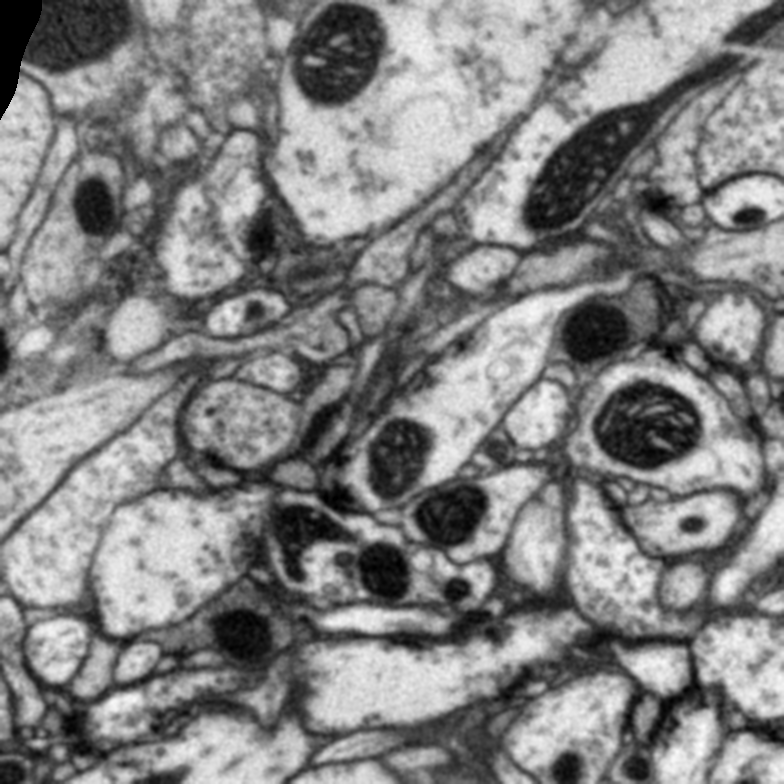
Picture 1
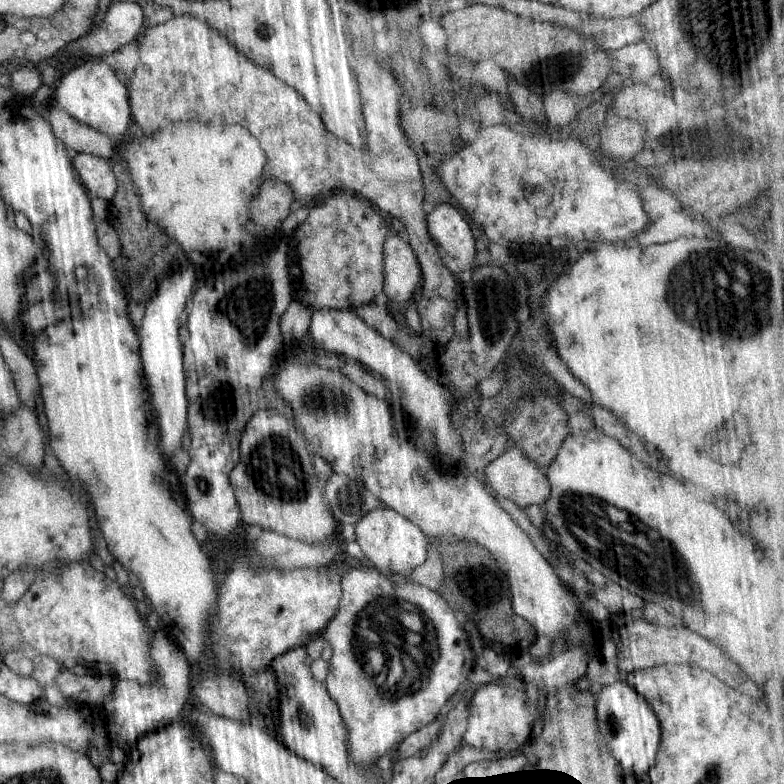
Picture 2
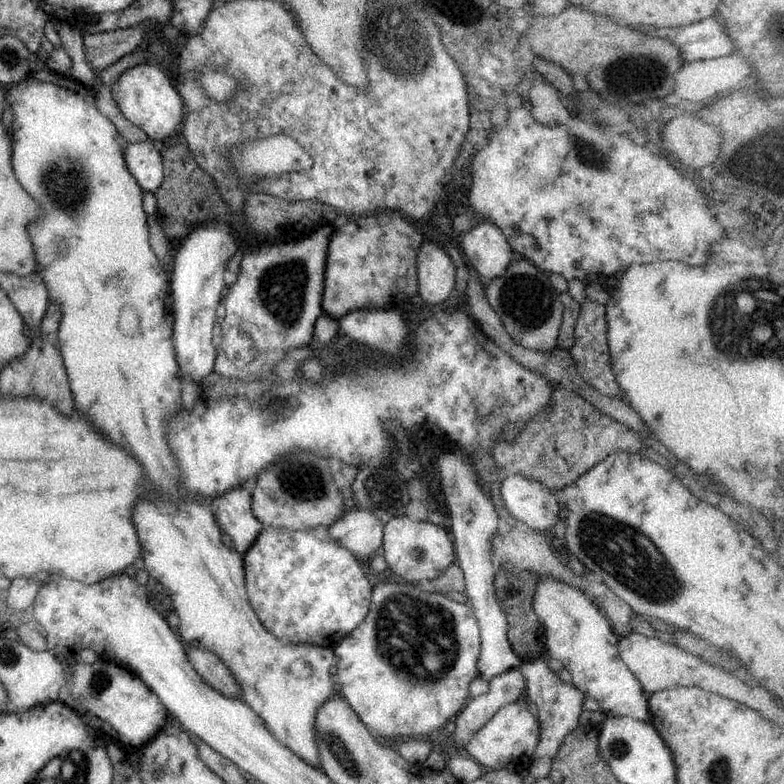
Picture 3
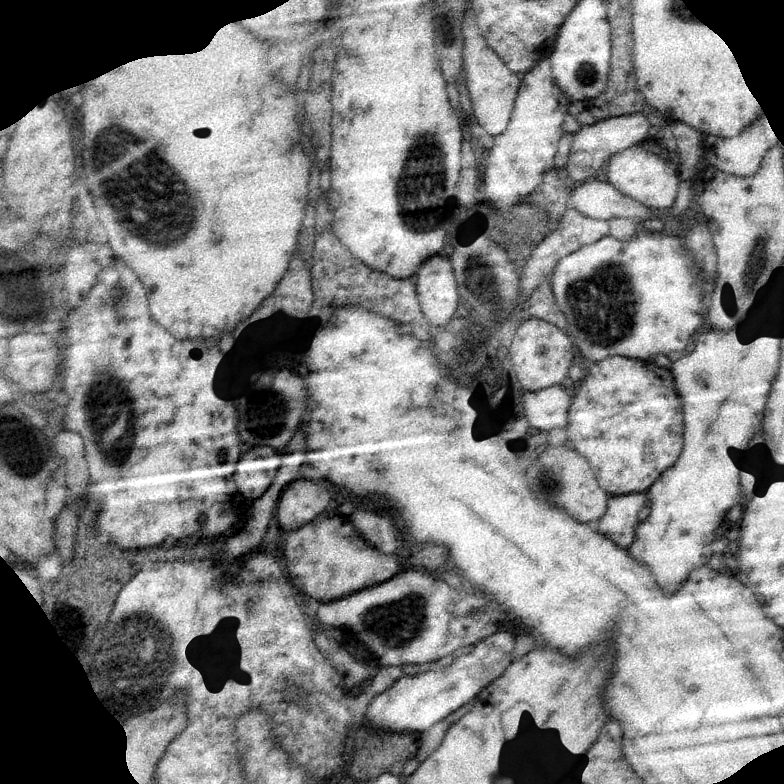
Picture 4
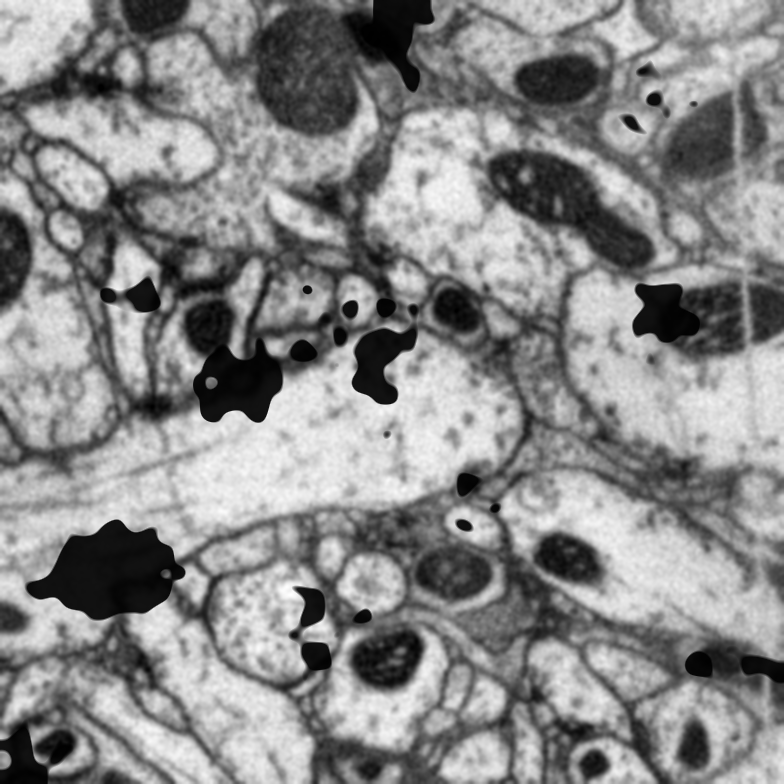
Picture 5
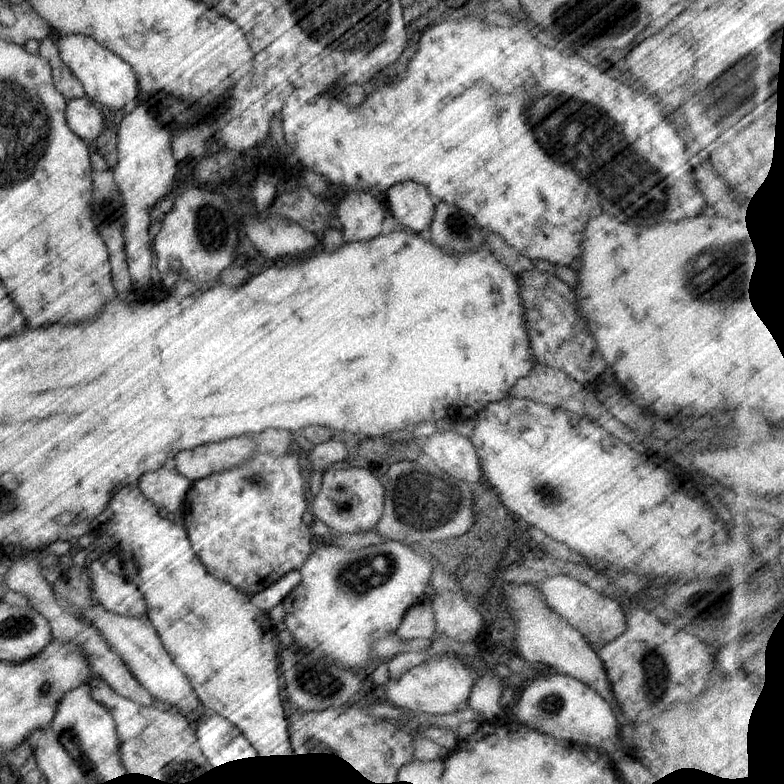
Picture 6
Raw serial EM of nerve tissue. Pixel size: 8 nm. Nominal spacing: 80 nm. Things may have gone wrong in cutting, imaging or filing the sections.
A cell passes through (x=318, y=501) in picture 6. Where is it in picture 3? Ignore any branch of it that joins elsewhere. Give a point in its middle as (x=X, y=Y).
(x=417, y=552)

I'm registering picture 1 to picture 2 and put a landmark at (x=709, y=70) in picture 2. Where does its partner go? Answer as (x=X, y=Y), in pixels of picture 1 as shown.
(x=113, y=37)

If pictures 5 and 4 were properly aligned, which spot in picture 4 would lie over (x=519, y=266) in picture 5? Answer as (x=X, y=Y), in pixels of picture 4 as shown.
(x=190, y=384)

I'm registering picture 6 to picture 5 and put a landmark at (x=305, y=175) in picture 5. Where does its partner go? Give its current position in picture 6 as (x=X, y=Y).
(x=327, y=88)

